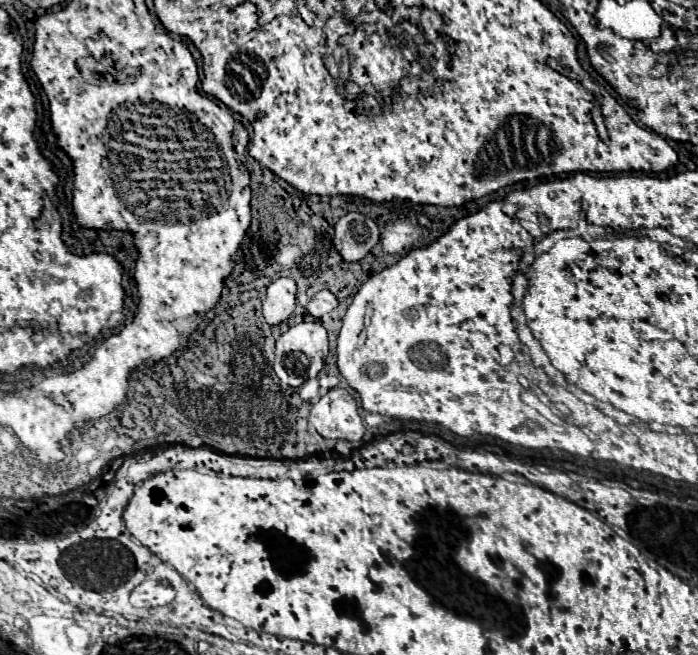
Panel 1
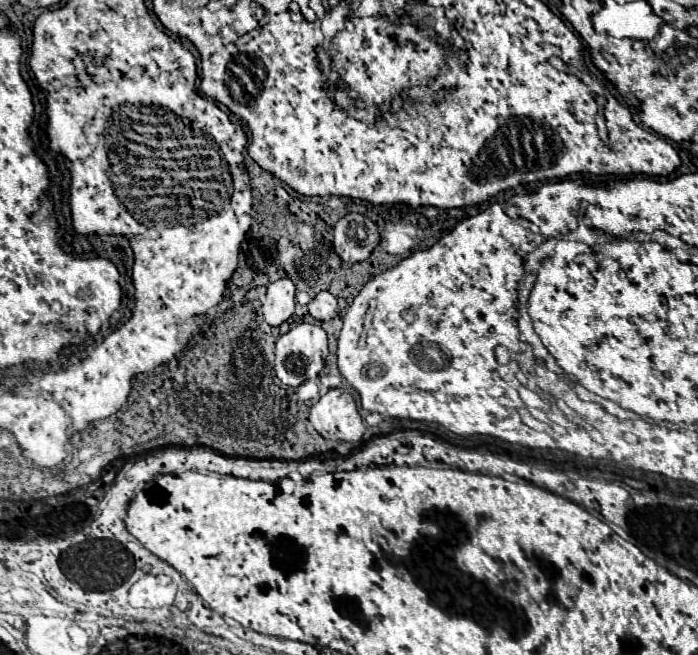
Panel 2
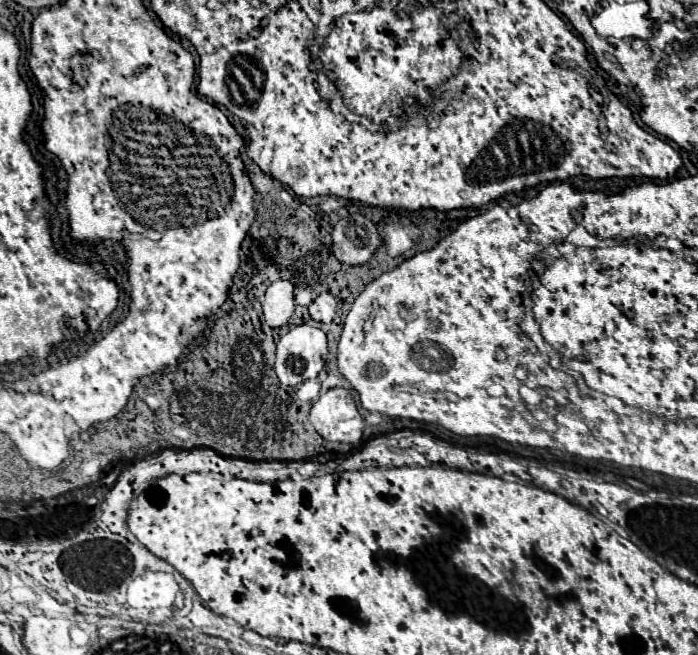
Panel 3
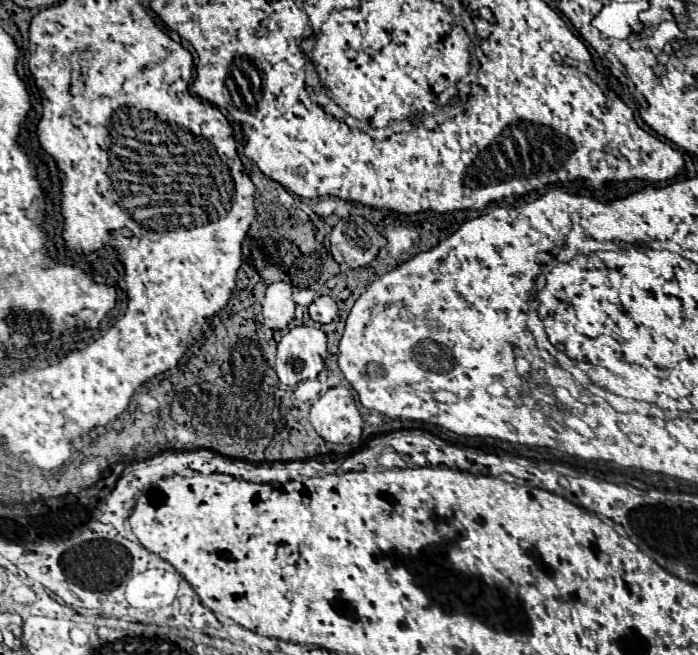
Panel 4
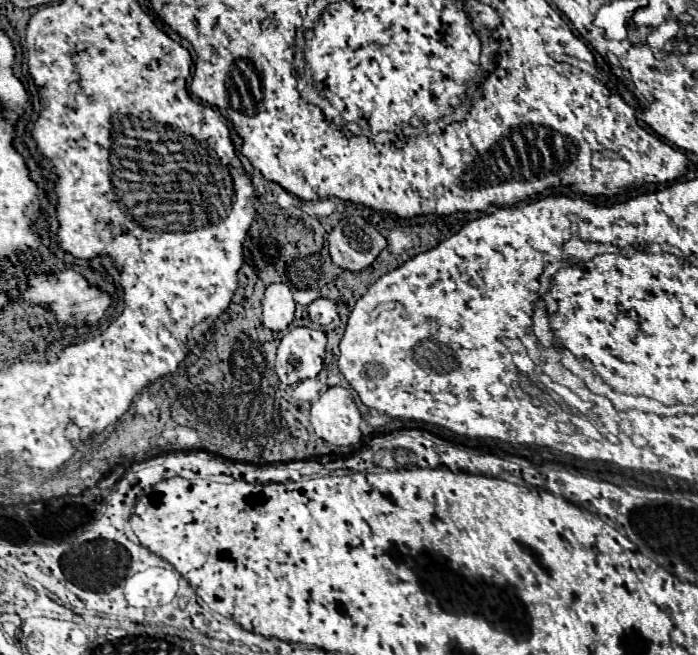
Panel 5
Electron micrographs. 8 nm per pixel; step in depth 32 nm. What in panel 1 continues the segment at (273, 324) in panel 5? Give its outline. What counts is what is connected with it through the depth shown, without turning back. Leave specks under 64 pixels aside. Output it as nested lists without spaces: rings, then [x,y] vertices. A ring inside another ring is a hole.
[[[278,278],[268,286],[268,296],[262,304],[262,314],[268,324],[284,322],[296,304],[296,282],[292,278]]]

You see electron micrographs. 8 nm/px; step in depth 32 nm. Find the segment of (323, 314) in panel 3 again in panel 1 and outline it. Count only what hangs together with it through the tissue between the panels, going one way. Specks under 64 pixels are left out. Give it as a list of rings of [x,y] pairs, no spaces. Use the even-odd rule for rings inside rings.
[[[320,290],[312,296],[312,300],[308,302],[306,310],[314,316],[314,318],[322,318],[324,314],[328,314],[330,310],[334,310],[338,306],[336,296],[330,290]]]

